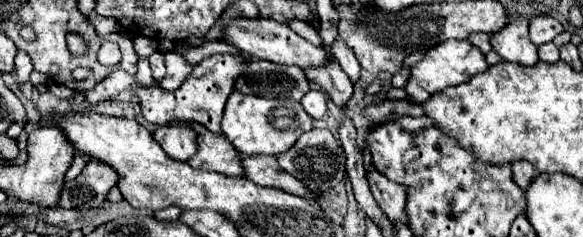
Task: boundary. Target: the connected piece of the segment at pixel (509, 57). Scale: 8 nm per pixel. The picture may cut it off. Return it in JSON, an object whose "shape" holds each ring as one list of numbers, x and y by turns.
{"shape":[[516,19,510,21,504,29,490,35,492,49,502,57,502,61,518,63,518,65,536,65,538,53,536,45,532,45,528,37,528,21]]}

